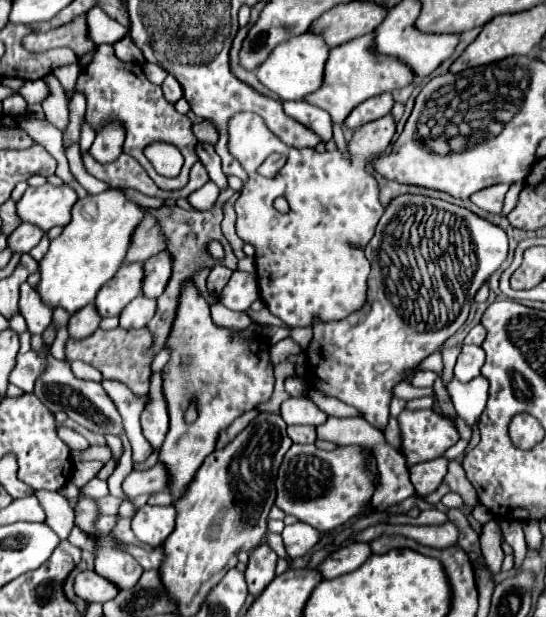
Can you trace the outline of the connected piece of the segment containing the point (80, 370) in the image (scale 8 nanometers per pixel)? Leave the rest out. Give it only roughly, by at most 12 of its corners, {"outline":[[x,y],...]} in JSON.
{"outline":[[80,361],[72,363],[72,371],[80,379],[102,381],[102,375]]}

